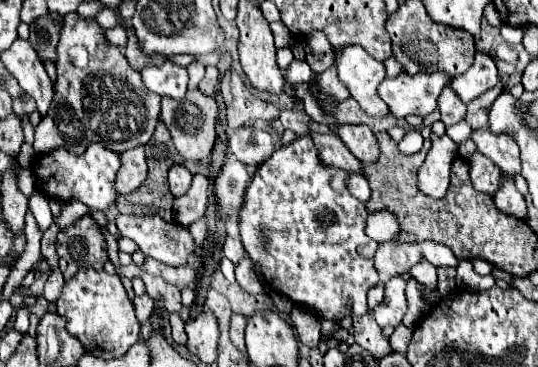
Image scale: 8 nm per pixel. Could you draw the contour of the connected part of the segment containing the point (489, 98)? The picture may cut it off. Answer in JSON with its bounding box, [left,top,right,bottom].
[466,81,504,129]

